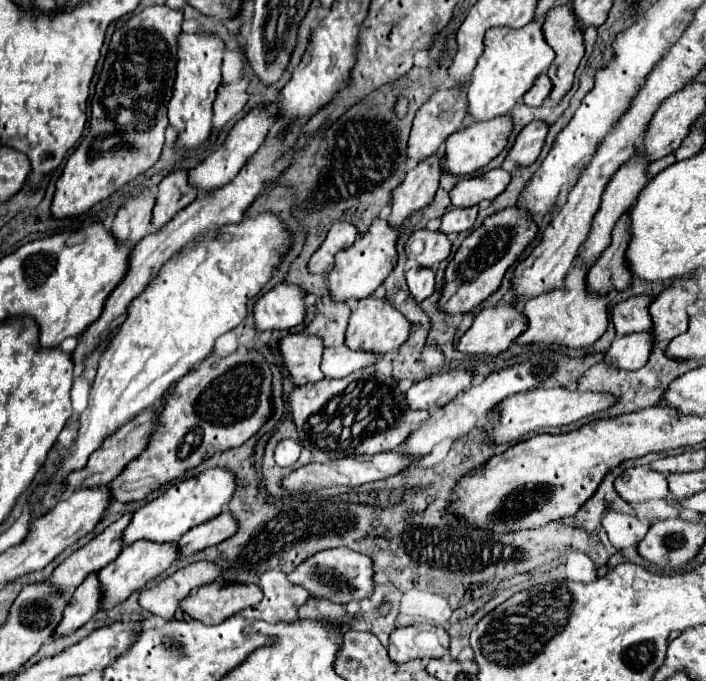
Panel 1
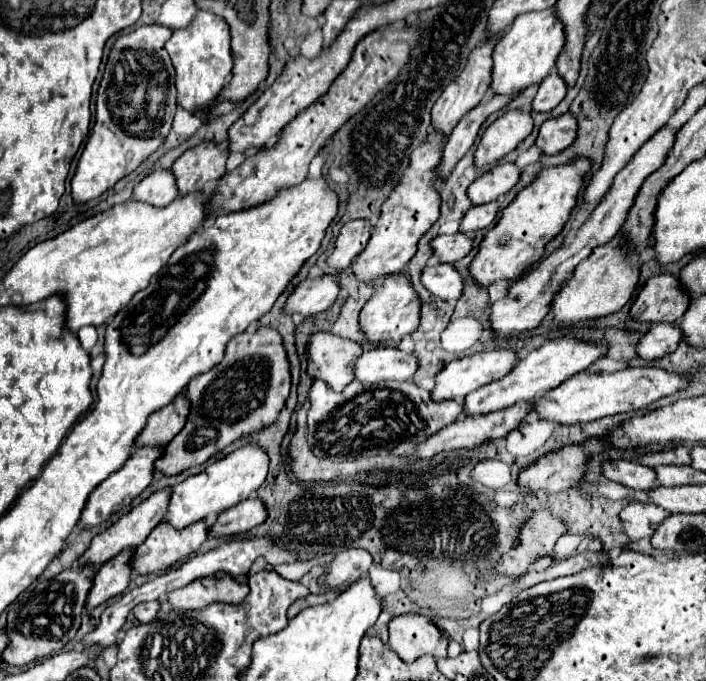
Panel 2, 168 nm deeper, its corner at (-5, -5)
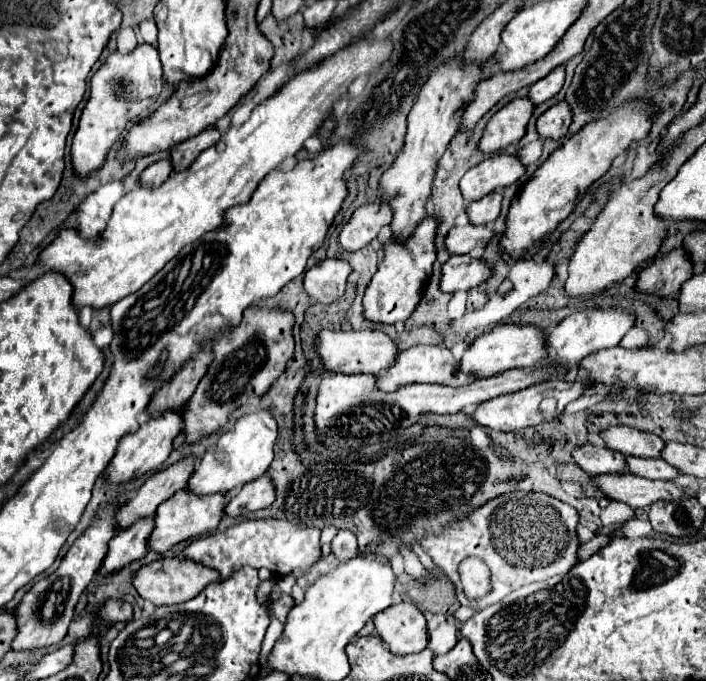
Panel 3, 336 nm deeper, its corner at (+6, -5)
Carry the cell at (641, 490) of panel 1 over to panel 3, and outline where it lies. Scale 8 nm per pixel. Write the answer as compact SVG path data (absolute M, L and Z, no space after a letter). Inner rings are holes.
M585 444L573 450L573 460L593 476L601 474L625 474L627 472L627 462L625 456L619 452L611 452L605 446L593 446Z

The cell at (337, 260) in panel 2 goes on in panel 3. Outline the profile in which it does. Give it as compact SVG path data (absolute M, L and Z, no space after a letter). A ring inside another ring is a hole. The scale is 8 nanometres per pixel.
M373 202L361 206L353 212L351 220L343 226L339 234L339 244L347 252L361 250L373 238L377 238L379 230L391 222L391 210L385 202Z

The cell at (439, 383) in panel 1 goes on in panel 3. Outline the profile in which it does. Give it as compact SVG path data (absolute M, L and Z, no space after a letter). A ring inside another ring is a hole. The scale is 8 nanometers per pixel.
M495 326L491 332L481 334L469 350L459 360L457 370L475 378L489 378L511 368L535 368L535 364L545 356L545 332L533 326Z

